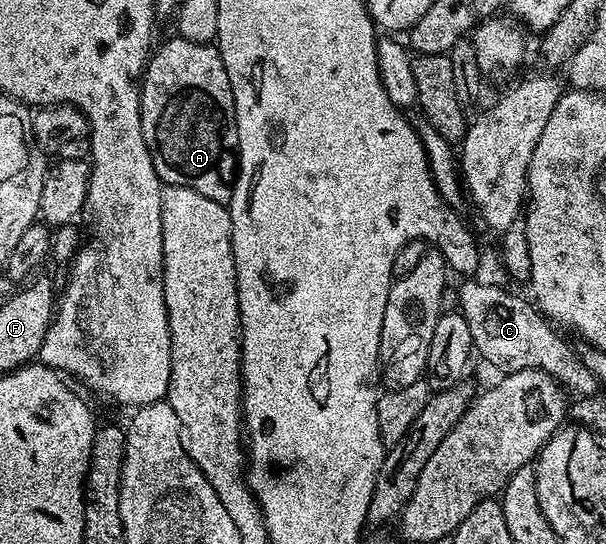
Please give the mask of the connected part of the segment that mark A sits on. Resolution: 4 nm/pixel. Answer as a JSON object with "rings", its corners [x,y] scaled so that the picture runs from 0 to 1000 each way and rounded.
{"rings":[[[299,68],[285,70],[277,74],[276,79],[264,81],[262,86],[259,81],[257,92],[249,99],[241,129],[231,147],[234,162],[234,243],[238,244],[238,259],[248,276],[251,303],[257,303],[257,318],[269,338],[323,347],[327,355],[337,355],[337,362],[350,362],[350,369],[378,375],[386,353],[386,333],[393,320],[393,224],[386,213],[386,180],[376,149],[376,134],[370,127],[366,99],[360,96],[358,85],[347,79],[325,79],[320,74]]]}

